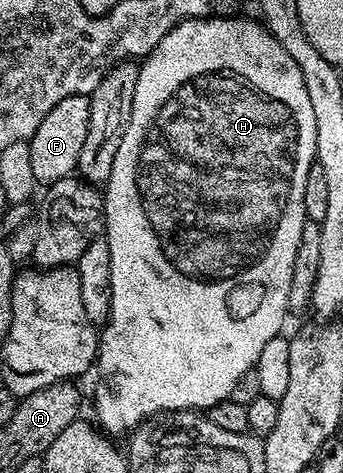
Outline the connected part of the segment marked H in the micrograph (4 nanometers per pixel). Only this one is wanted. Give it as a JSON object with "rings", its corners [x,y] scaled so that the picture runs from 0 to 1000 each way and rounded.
{"rings":[[[708,36],[542,38],[475,78],[469,93],[458,93],[458,101],[446,101],[446,110],[414,125],[405,140],[382,252],[329,330],[329,355],[300,410],[300,474],[318,520],[324,664],[289,706],[289,810],[277,816],[274,890],[286,907],[315,920],[367,920],[397,901],[478,871],[601,869],[659,844],[703,795],[741,784],[761,736],[816,704],[813,687],[837,655],[848,586],[860,579],[857,562],[866,562],[872,510],[889,467],[889,381],[921,340],[921,256],[913,254],[901,195],[889,195],[889,173],[878,169],[878,148],[854,135],[854,127],[843,127],[819,93],[808,93],[764,44],[743,40],[741,47],[732,38]]]}

